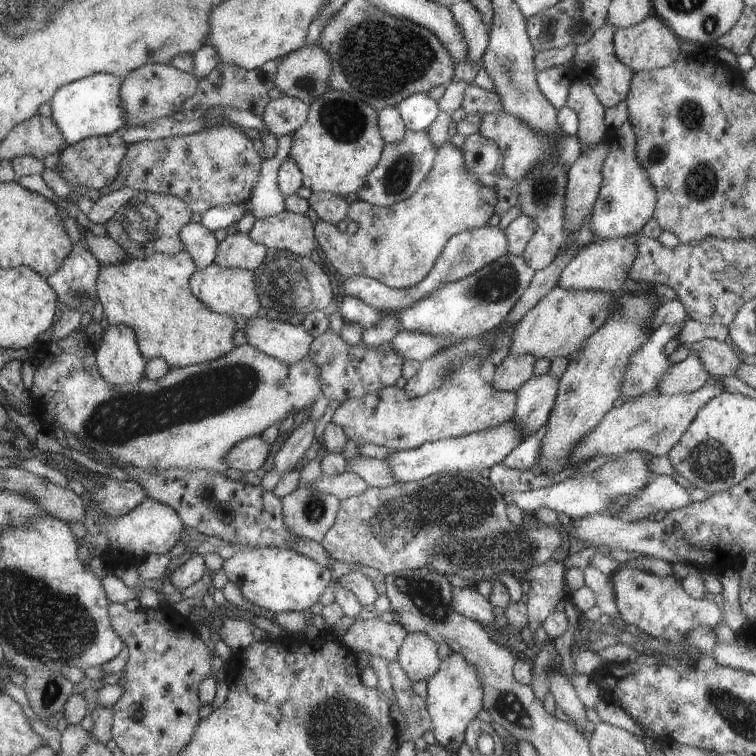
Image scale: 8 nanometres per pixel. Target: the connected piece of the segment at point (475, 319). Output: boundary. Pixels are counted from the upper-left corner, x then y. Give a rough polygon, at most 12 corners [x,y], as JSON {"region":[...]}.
{"region":[[506,254],[418,304],[399,331],[469,339],[502,324],[537,271]]}

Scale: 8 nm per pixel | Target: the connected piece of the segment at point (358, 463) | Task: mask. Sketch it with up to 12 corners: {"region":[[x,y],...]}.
{"region":[[362,454],[348,460],[348,471],[370,487],[397,482],[386,461]]}

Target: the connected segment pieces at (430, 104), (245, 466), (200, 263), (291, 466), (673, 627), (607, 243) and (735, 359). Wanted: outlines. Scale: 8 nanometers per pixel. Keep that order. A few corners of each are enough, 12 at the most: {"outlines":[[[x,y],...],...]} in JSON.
{"outlines":[[[428,93],[407,96],[396,106],[405,127],[427,129],[440,112]],[[261,435],[236,444],[225,459],[229,468],[257,471],[271,445]],[[202,223],[186,224],[179,237],[198,270],[211,266],[218,244]],[[315,420],[296,426],[274,454],[274,470],[260,485],[272,491],[297,468],[314,438]],[[626,567],[611,574],[626,625],[684,641],[723,610],[680,579]],[[632,235],[592,241],[562,271],[565,289],[617,294],[637,259]],[[704,339],[687,345],[714,377],[734,375],[740,352],[733,344]]]}

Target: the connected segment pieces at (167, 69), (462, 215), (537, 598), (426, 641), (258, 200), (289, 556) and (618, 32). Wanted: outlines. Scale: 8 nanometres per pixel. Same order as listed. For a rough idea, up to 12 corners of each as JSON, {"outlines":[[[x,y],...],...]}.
{"outlines":[[[150,63],[123,80],[126,127],[172,117],[199,79]],[[448,140],[411,197],[360,200],[356,233],[316,223],[342,276],[427,278],[452,236],[487,224],[496,188]],[[548,559],[524,573],[533,634],[569,595],[563,562]],[[408,633],[397,656],[413,681],[438,671],[436,641]],[[293,133],[277,137],[277,153],[264,161],[246,203],[257,219],[286,210],[277,174]],[[252,547],[222,567],[247,600],[309,609],[331,570],[292,549]],[[656,18],[616,28],[616,58],[632,73],[667,67],[682,50]]]}

